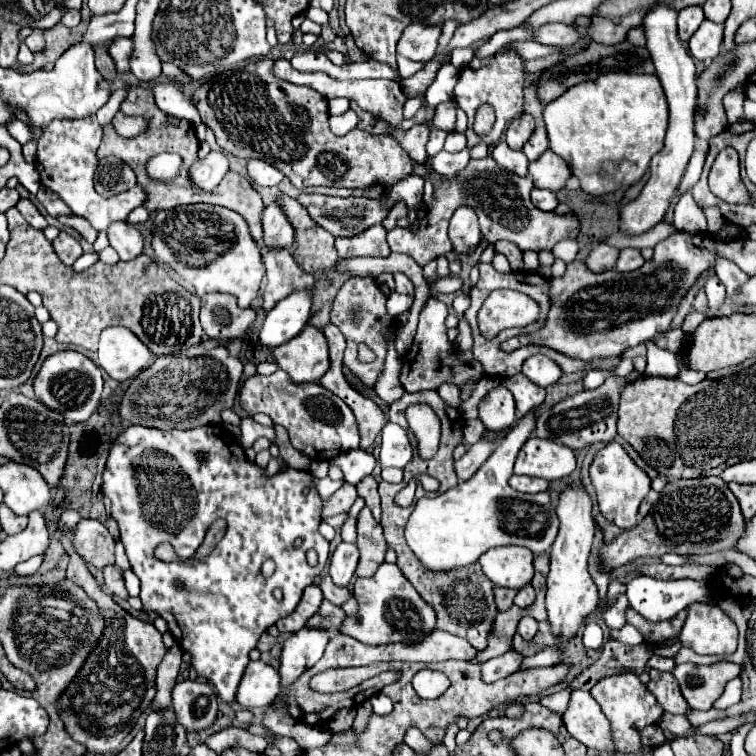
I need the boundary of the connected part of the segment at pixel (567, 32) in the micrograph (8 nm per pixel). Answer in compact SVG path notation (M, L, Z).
M547 24L539 28L537 40L549 46L571 46L577 40L581 40L581 34L569 24Z

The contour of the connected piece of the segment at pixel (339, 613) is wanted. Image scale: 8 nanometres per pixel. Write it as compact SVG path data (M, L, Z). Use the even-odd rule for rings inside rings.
M323 602L319 612L307 620L307 628L321 628L321 630L337 630L345 620L345 612L331 602Z

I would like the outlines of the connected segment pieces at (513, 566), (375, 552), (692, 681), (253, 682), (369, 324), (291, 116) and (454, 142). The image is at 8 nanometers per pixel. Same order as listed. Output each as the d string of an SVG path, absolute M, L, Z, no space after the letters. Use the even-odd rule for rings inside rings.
M525 546L491 548L479 558L479 564L495 586L519 590L533 578L533 552Z
M365 506L357 518L357 548L361 552L355 574L373 576L385 558L385 538L381 526L373 520L371 510Z
M727 660L709 666L685 662L673 668L673 676L677 678L687 704L695 710L709 710L713 702L723 694L725 684L737 678L739 672L741 672L739 664Z
M257 660L249 662L239 690L237 690L237 704L241 708L265 708L269 706L275 696L279 694L279 674L269 664Z
M349 278L341 286L341 290L339 290L339 294L337 294L337 298L335 298L335 302L331 306L331 323L341 330L343 336L345 336L345 340L347 340L343 364L353 374L357 374L367 386L373 386L375 380L377 380L377 376L383 370L383 360L385 360L385 352L387 352L387 346L385 346L385 340L383 340L383 330L385 328L395 328L395 324L397 324L397 320L393 320L393 318L387 316L387 312L385 312L385 300L387 298L379 290L375 278ZM353 308L359 312L357 320L351 318L351 314L349 314L349 310L353 310ZM359 342L365 342L375 352L375 356L377 356L375 362L371 362L371 364L359 362L359 358L357 358L357 346L359 346Z
M261 58L247 64L245 68L223 72L207 80L201 88L193 92L193 102L201 114L203 124L207 124L217 138L217 144L237 156L237 158L259 158L281 170L295 188L307 186L337 186L337 188L371 188L373 184L383 186L385 192L403 178L407 178L417 162L387 134L369 134L359 128L345 136L337 136L329 128L329 106L327 98L307 86L295 86L291 82L279 80L273 74L273 60Z
M449 132L447 140L445 140L445 150L447 152L459 152L459 150L465 148L465 144L467 144L465 134L461 134L461 132Z

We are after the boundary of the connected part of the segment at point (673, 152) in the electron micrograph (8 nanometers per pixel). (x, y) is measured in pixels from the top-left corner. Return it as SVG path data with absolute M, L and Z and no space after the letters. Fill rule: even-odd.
M665 2L655 4L643 18L643 30L647 36L647 50L655 64L655 74L661 80L661 86L669 104L669 128L665 136L665 148L653 156L651 160L651 176L643 186L641 194L623 208L621 224L629 236L643 234L659 220L663 220L671 198L685 174L689 158L695 150L695 108L697 108L697 74L695 60L687 52L687 48L679 42L677 36L677 10Z

